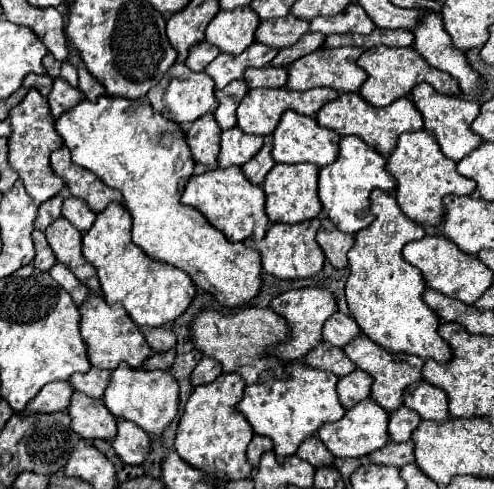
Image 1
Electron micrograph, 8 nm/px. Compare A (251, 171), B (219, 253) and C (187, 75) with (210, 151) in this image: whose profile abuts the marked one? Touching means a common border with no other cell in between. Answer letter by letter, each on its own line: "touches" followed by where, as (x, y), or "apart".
A: apart
B: touches (188, 147)
C: touches (198, 118)

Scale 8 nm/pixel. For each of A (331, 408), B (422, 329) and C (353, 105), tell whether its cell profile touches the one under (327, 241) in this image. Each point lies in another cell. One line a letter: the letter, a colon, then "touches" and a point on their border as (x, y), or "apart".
A: apart
B: touches (348, 250)
C: apart

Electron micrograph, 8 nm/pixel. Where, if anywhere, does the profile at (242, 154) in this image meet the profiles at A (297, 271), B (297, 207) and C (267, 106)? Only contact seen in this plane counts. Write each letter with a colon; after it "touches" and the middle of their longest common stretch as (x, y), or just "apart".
A: apart
B: apart
C: touches (249, 133)

